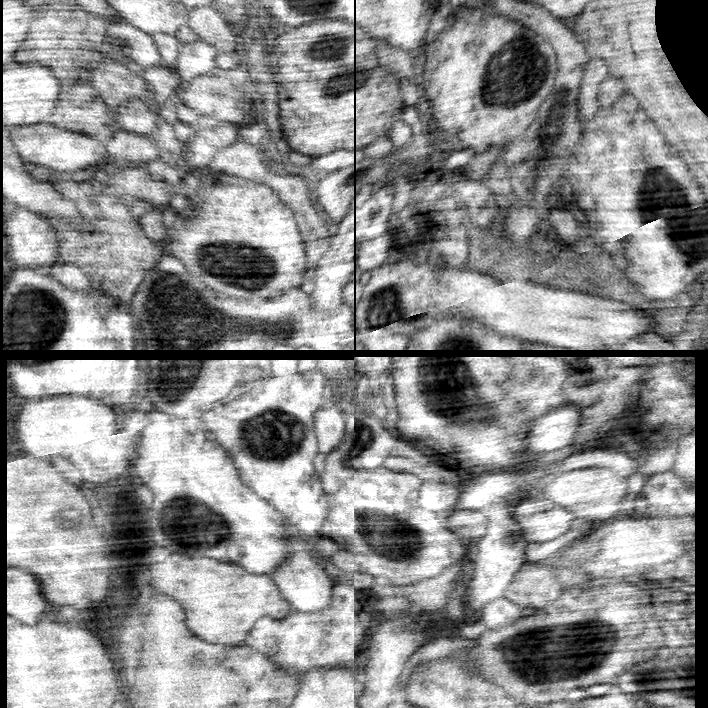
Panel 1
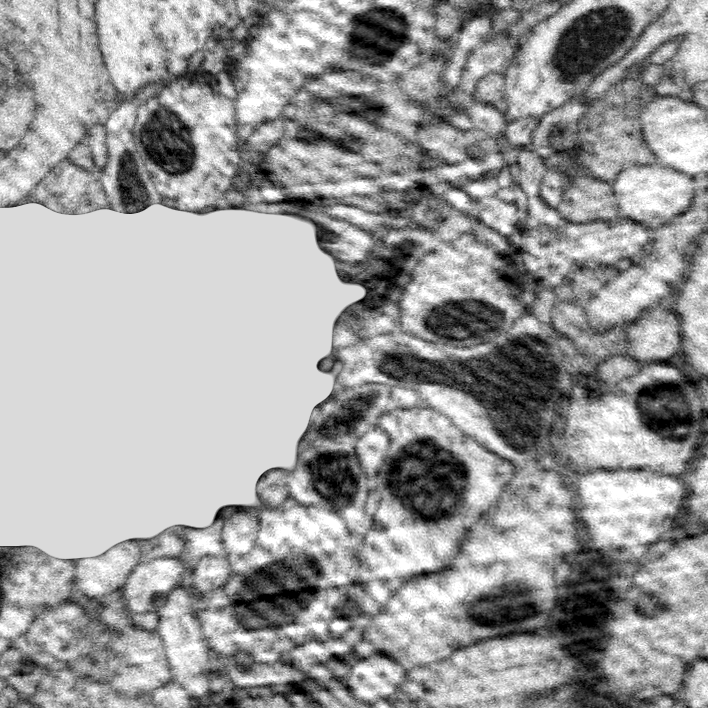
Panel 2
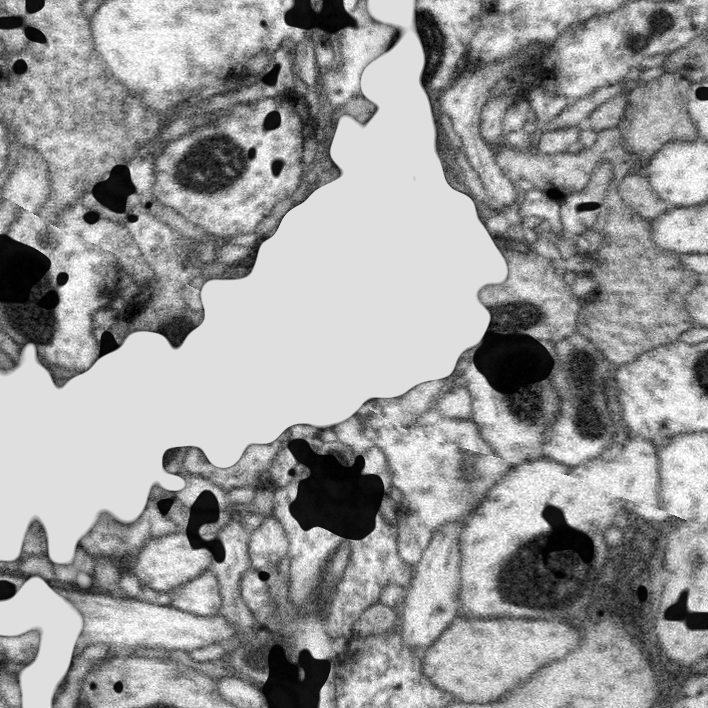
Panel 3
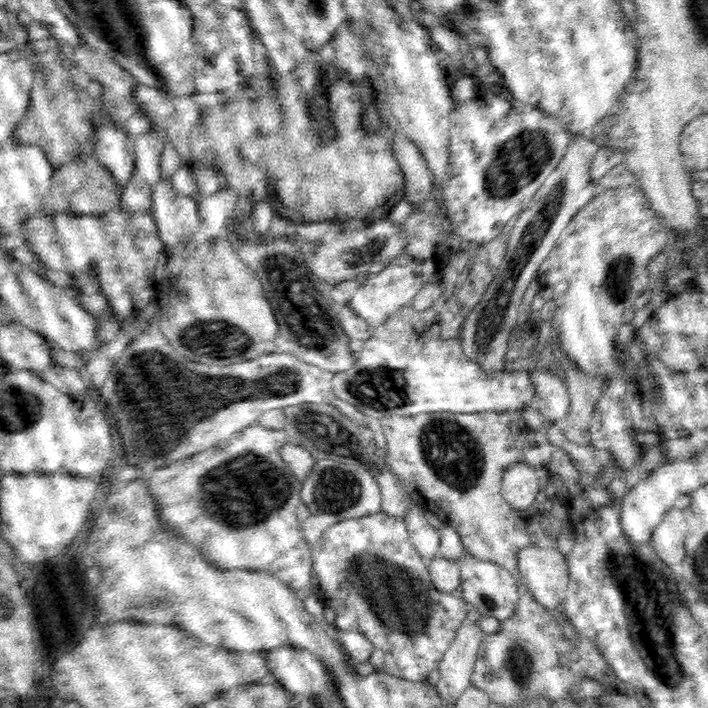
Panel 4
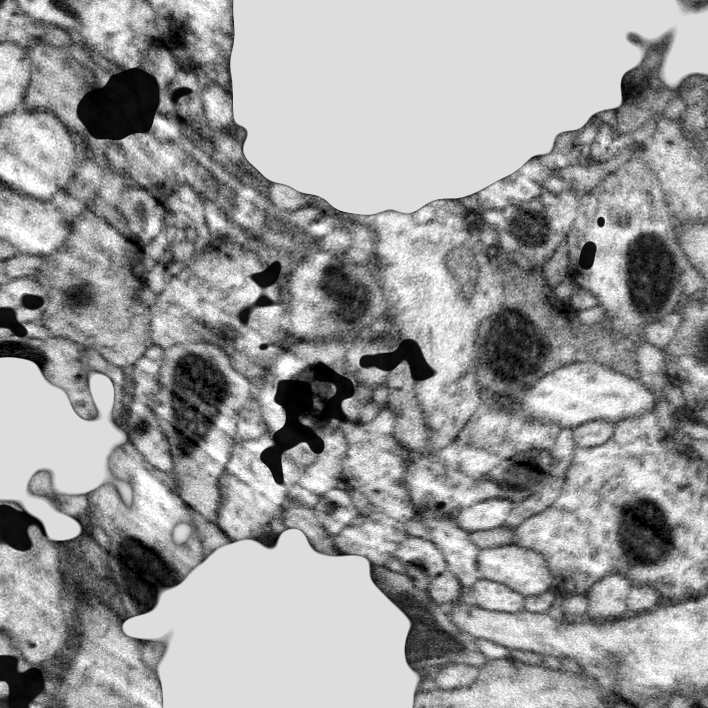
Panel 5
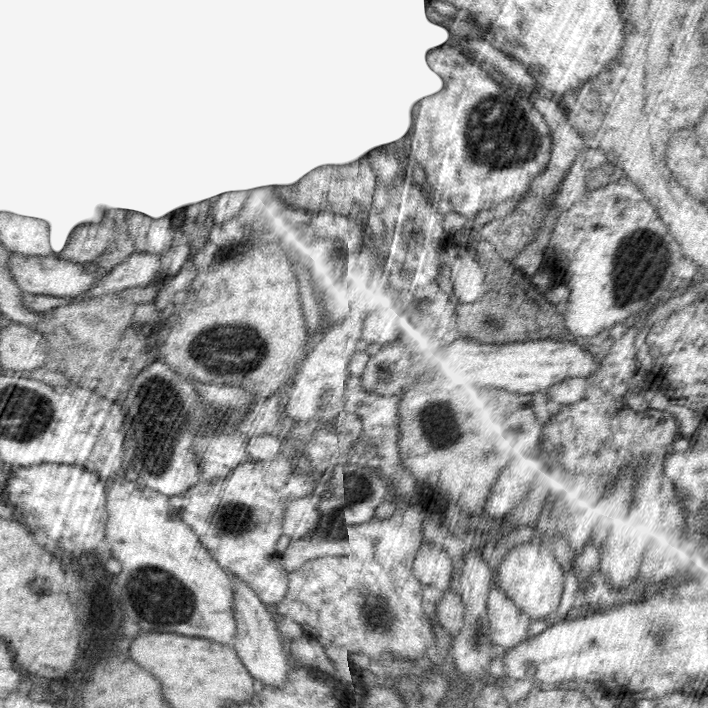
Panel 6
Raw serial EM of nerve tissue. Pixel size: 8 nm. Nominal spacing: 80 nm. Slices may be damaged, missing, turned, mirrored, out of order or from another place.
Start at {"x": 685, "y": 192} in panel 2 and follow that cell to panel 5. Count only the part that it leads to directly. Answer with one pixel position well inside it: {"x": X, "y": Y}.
{"x": 30, "y": 152}

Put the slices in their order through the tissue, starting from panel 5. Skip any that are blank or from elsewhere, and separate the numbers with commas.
5, 3, 6, 1, 2, 4

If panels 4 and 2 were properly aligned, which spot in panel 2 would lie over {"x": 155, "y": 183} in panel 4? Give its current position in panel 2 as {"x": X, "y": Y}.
{"x": 525, "y": 195}

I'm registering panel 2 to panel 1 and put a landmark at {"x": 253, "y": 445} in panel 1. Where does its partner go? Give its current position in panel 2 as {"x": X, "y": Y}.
{"x": 444, "y": 493}

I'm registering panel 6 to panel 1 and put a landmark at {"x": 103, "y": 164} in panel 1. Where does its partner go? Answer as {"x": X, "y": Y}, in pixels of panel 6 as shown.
{"x": 109, "y": 286}

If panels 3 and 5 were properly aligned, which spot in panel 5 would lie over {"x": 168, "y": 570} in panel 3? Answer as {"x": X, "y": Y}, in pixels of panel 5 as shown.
{"x": 522, "y": 579}

